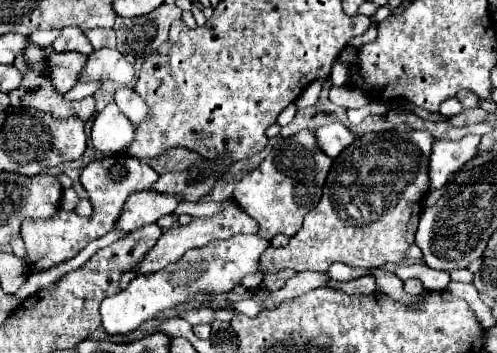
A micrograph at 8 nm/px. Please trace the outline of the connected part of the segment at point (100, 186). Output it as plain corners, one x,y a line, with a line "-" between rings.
112,154
98,158
86,166
80,176
81,184
90,196
90,202
94,206
94,216
90,220
84,220
76,216
74,212
60,210
52,220
26,220
22,224
22,238
28,250
26,264
30,270
44,270
52,268
52,264
70,260
76,256
88,242
108,234
114,230
116,218
126,202
126,198
134,192
150,190
152,184
158,180
158,174
144,162
136,160
134,156
126,154

